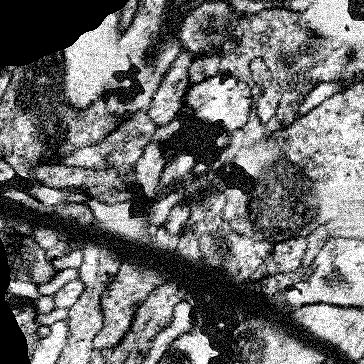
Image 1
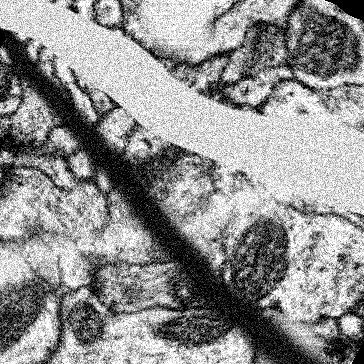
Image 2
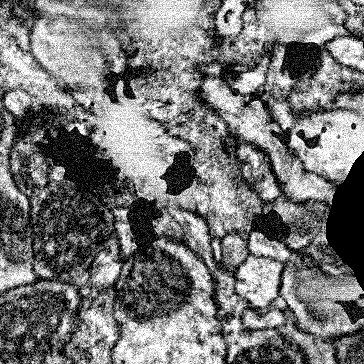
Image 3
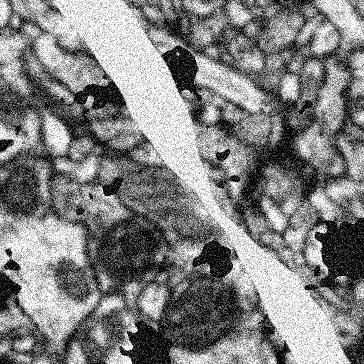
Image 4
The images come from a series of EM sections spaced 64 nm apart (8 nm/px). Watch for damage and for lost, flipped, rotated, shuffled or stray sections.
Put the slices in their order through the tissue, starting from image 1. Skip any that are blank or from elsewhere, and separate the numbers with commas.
1, 4, 2, 3

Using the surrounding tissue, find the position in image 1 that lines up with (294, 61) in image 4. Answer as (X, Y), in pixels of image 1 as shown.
(38, 196)

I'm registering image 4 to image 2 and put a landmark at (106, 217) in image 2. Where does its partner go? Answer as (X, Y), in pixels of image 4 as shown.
(137, 146)

